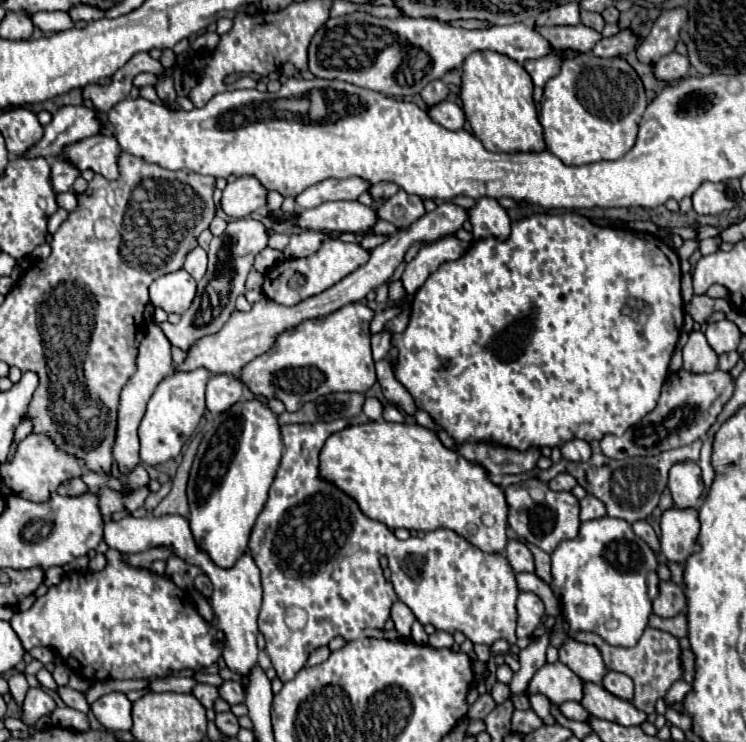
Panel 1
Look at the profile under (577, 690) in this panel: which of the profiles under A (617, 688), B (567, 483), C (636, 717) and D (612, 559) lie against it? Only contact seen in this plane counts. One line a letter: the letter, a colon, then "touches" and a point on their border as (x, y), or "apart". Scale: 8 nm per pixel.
A: apart
B: apart
C: touches (583, 691)
D: apart

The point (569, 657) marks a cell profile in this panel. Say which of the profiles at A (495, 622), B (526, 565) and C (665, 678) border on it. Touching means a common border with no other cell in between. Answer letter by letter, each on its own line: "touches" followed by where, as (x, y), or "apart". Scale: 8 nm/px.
A: apart
B: apart
C: touches (595, 647)

